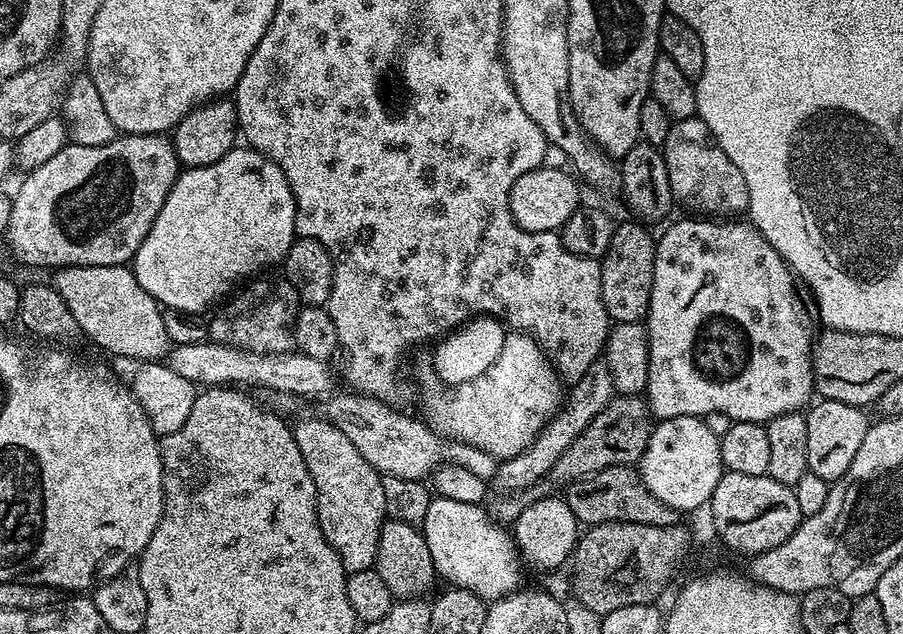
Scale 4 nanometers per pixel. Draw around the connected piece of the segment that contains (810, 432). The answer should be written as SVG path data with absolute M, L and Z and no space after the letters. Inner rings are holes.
M821 399L807 409L806 415L806 458L808 470L818 474L818 478L829 482L841 480L854 462L854 454L866 442L870 419L863 407L844 402ZM820 403L820 404L816 404ZM816 404L816 405L815 405Z

